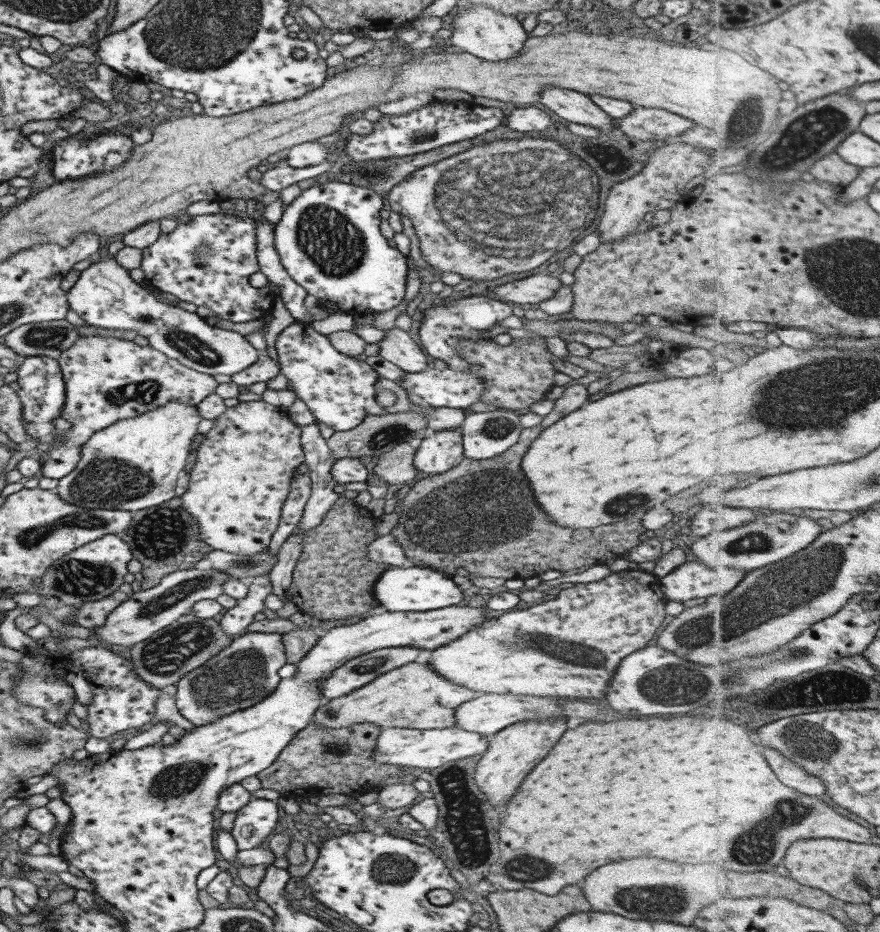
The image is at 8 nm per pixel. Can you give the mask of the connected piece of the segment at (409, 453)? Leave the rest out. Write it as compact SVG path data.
M407 442L378 456L374 474L389 484L410 483L419 473L414 466L415 449Z

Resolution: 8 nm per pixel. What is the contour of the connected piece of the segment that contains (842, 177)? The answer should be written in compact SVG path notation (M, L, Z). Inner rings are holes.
M840 153L825 156L814 166L812 174L820 181L847 187L862 174L863 168L848 162Z

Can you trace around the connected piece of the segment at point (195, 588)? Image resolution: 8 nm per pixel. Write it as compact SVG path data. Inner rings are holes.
M197 566L186 570L177 570L167 574L162 580L148 590L141 590L129 596L106 617L102 626L93 629L95 640L90 640L94 647L101 646L99 640L106 644L117 644L131 648L159 632L172 621L191 612L191 606L204 599L217 599L222 594L222 584L234 579L223 570L212 570L211 567Z

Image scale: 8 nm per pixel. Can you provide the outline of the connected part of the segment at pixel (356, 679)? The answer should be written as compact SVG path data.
M413 646L386 647L349 660L340 668L332 671L328 679L320 681L322 702L327 703L334 698L346 696L378 679L378 676L414 662L420 652L422 649Z

